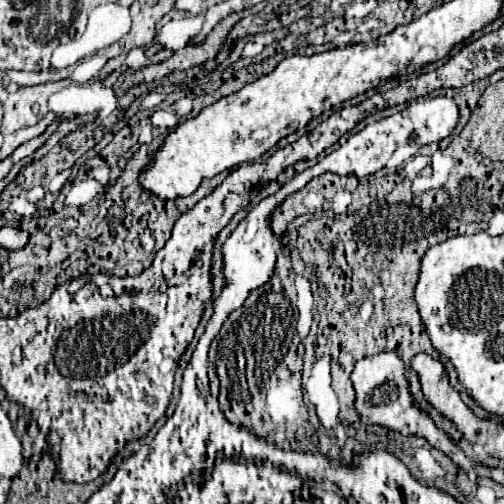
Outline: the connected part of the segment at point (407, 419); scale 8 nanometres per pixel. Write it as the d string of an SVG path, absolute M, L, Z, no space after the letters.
M382 351L378 355L372 357L364 357L356 363L354 371L352 371L352 383L356 389L356 411L362 415L362 419L366 423L376 423L376 425L384 425L386 429L396 429L402 435L420 435L424 437L432 447L444 451L456 465L460 465L462 469L474 467L478 471L480 477L492 477L494 479L494 469L474 463L470 461L464 451L458 447L458 443L444 433L434 421L432 417L422 411L420 407L416 407L414 397L410 393L410 381L406 377L406 365L402 361L402 357L396 351Z

